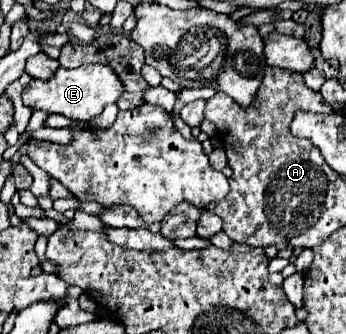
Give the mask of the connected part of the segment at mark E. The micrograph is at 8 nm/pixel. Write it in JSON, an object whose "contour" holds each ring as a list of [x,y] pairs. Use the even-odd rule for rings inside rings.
{"contour":[[[88,64],[80,68],[58,68],[50,80],[30,80],[28,88],[22,90],[22,102],[30,110],[42,110],[46,114],[62,114],[80,122],[90,122],[96,118],[104,106],[114,104],[122,94],[122,84],[114,70],[104,64]]]}

